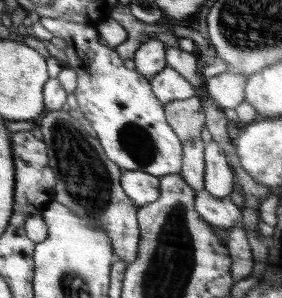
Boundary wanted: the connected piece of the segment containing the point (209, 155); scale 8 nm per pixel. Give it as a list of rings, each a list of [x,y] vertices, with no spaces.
[[[213,140],[206,144],[204,156],[206,162],[204,190],[214,198],[229,196],[234,188],[234,171],[219,142]]]

